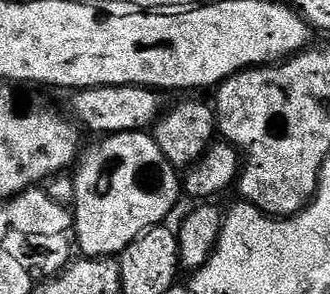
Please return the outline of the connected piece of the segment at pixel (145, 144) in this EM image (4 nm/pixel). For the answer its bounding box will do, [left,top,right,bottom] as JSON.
[72,130,184,258]

